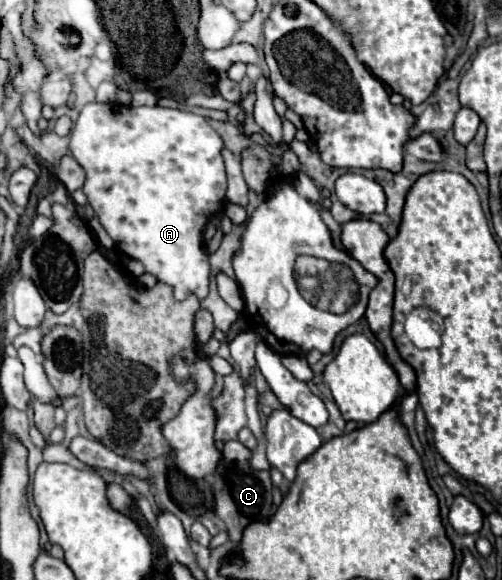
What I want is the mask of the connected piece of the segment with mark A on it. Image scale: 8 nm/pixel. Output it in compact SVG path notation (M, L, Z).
M93 101L79 113L71 131L69 149L87 177L83 193L115 245L131 259L141 261L157 281L171 285L175 299L183 301L189 295L197 295L199 299L207 297L211 269L203 229L223 209L227 191L225 163L221 157L223 141L207 119L159 105L131 107Z

